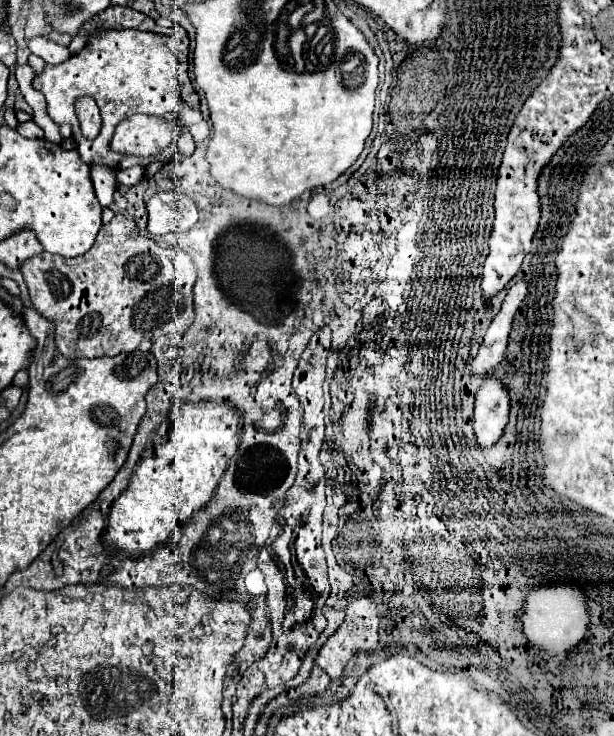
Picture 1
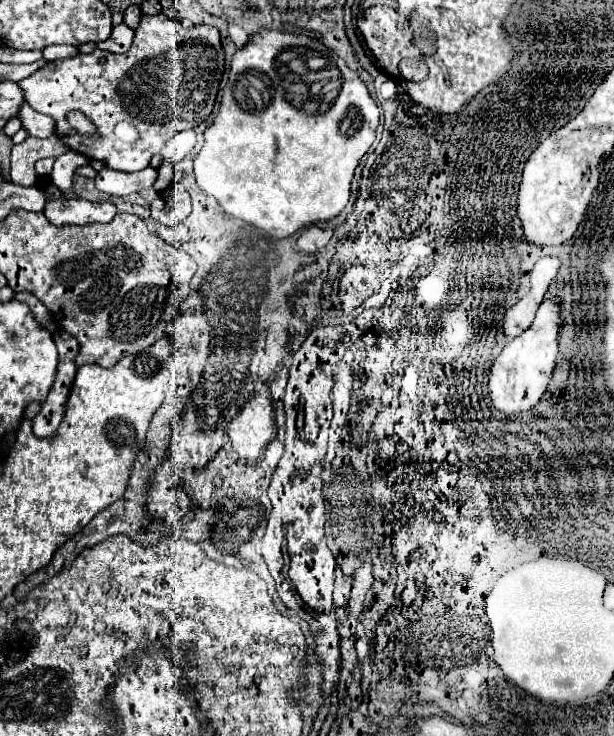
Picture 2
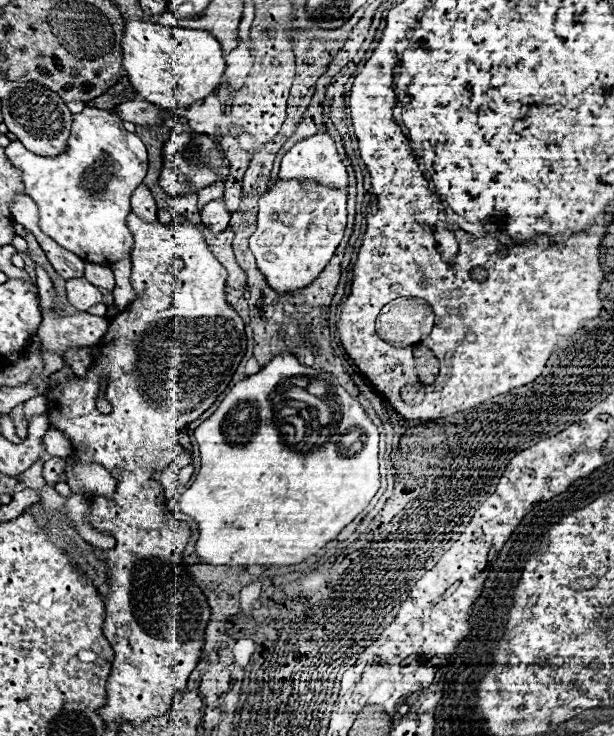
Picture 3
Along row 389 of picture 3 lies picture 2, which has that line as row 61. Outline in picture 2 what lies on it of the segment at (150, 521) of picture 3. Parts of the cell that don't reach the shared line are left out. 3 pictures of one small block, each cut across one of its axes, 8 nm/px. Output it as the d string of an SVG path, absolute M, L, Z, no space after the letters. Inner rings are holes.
M164 12L156 16L142 16L136 28L134 42L130 50L122 56L108 56L104 50L94 50L90 54L78 54L74 58L48 62L44 68L36 70L32 76L18 82L24 90L26 102L40 114L48 114L56 120L58 138L74 152L102 160L108 168L120 172L144 170L154 154L162 152L162 144L180 130L200 126L214 108L220 82L224 76L224 50L220 32L214 26L192 26L184 28L178 20L170 20ZM78 110L94 126L94 134L80 134L66 120L66 114Z

